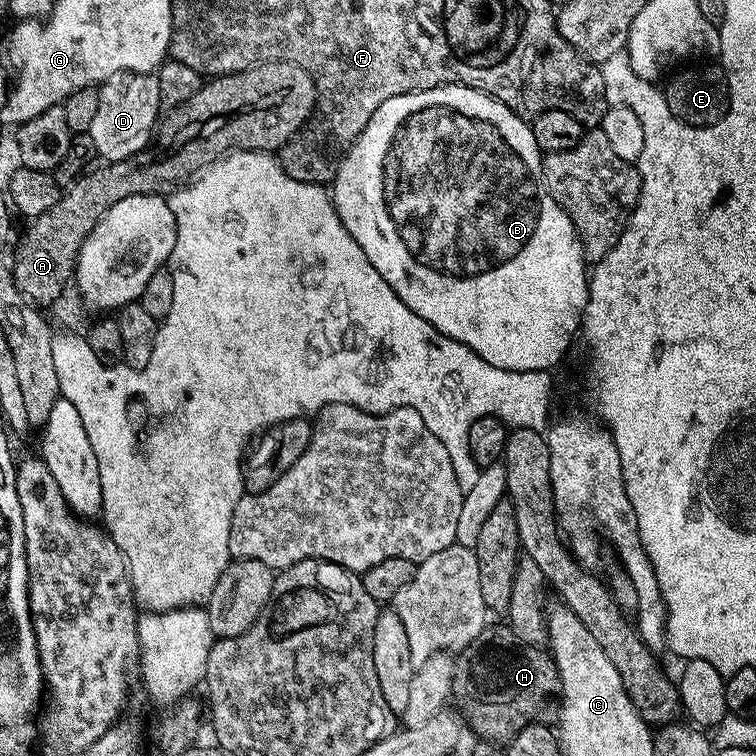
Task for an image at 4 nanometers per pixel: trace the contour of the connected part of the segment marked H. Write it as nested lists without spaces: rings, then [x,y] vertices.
[[[489,623],[474,642],[459,649],[454,663],[452,700],[463,723],[469,724],[481,741],[507,742],[526,726],[551,725],[559,717],[560,675],[556,663],[543,647],[528,644],[507,623]]]

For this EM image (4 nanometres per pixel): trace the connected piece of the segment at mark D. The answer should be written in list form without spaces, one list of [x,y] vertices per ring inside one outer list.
[[[122,72],[119,76],[112,76],[104,81],[99,93],[98,111],[95,114],[94,123],[90,125],[90,130],[86,133],[90,138],[94,138],[97,157],[108,162],[135,157],[135,152],[140,152],[147,146],[148,139],[152,136],[152,127],[155,126],[160,112],[162,113],[160,87],[155,75],[143,72]]]

